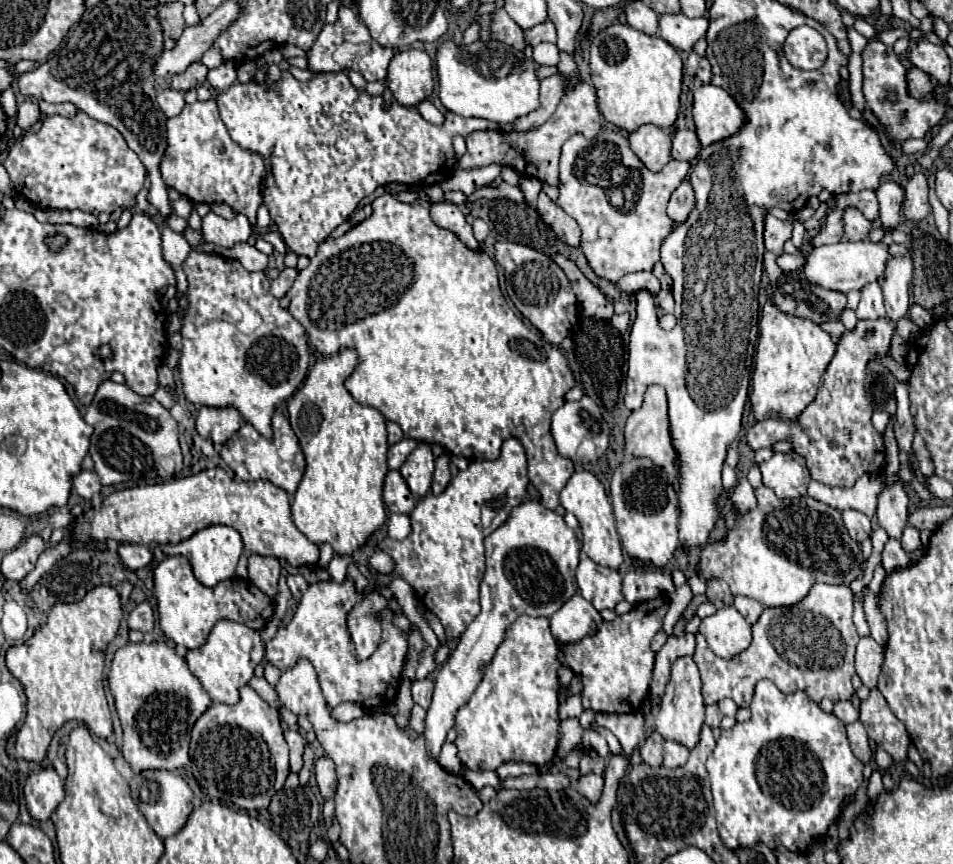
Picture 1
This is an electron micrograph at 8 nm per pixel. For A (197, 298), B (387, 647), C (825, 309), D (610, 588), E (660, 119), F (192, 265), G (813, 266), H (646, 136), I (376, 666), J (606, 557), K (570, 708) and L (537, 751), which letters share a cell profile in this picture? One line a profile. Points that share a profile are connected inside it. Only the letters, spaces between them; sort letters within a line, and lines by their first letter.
A F
B I
C
D
E
G
H
J
K
L

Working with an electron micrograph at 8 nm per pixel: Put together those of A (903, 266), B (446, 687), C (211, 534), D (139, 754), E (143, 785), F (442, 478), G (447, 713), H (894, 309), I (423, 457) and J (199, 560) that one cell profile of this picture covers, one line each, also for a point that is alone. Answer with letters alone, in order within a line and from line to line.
A H
B G
C J
D
E
F
I

